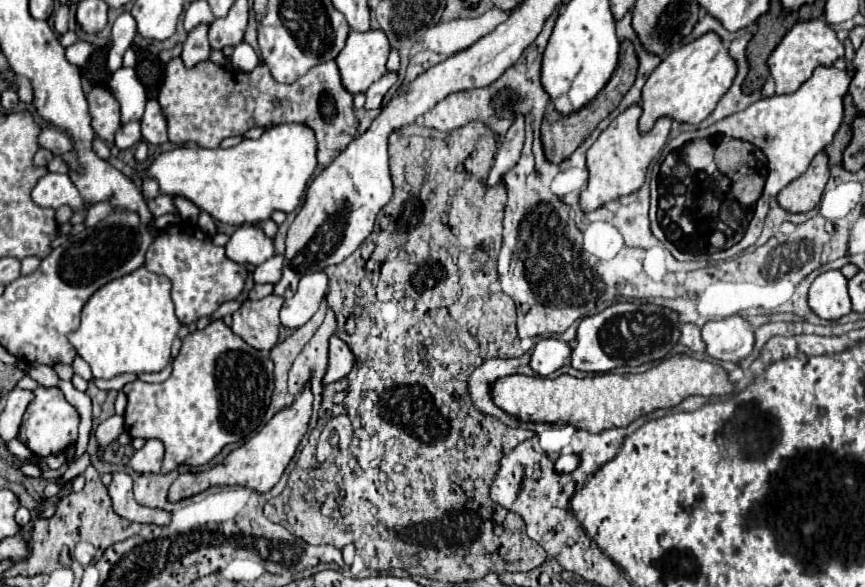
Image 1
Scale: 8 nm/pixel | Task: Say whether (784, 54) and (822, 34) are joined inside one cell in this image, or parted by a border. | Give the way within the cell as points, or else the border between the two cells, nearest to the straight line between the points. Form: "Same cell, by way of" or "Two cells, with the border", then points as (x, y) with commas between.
Same cell, by way of (803, 42)

